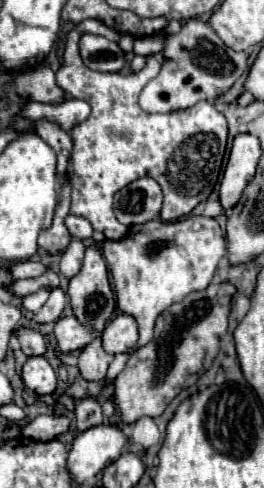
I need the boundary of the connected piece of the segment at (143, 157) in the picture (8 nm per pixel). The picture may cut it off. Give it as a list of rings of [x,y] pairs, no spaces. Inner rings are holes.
[[[84,19],[66,35],[64,63],[56,71],[56,83],[64,91],[64,101],[84,99],[92,107],[90,117],[72,127],[74,151],[70,161],[70,215],[86,217],[96,231],[106,235],[106,239],[120,241],[128,235],[128,229],[114,215],[114,193],[138,177],[152,177],[164,191],[164,205],[160,213],[162,221],[178,221],[180,217],[186,217],[196,205],[208,199],[218,183],[226,153],[228,127],[226,117],[208,101],[162,115],[142,111],[138,95],[142,87],[160,73],[162,63],[156,57],[150,57],[142,71],[130,75],[92,71],[82,63],[78,47],[82,35],[86,33],[114,39],[114,31],[102,21]]]

